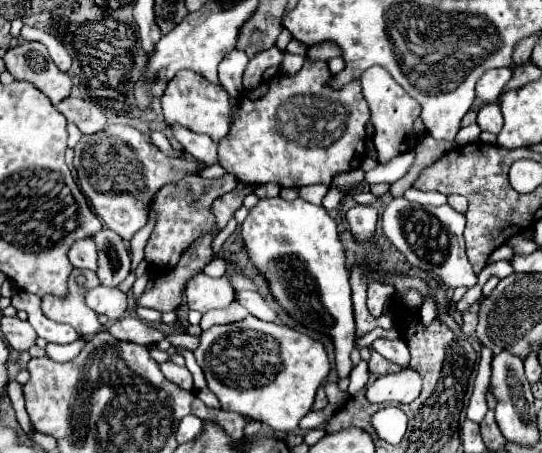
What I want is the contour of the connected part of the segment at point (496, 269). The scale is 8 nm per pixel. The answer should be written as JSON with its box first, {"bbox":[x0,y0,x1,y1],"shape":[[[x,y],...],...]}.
{"bbox":[479,260,515,286],"shape":[[[499,260],[499,262],[493,262],[493,264],[489,264],[489,266],[485,266],[483,270],[481,270],[481,274],[479,274],[479,286],[483,286],[487,280],[489,280],[489,276],[499,276],[499,278],[505,278],[505,276],[509,276],[509,274],[513,274],[515,270],[513,270],[513,266],[511,266],[511,260]]]}

